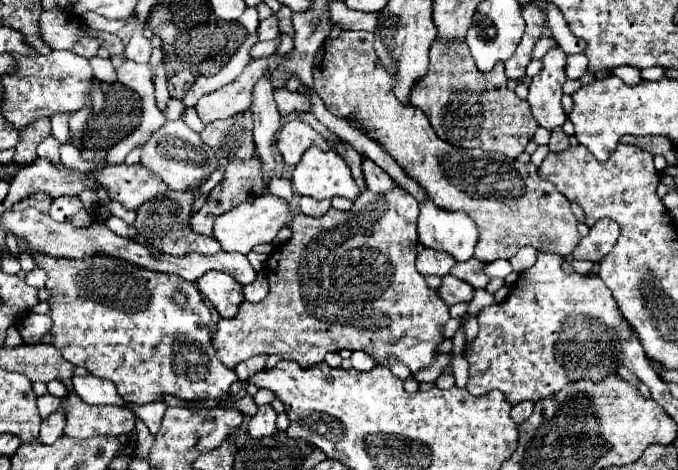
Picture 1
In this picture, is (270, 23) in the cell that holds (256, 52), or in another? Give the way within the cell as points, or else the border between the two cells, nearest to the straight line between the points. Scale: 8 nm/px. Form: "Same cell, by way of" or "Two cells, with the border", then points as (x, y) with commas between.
Two cells, with the border (258, 41), (264, 42), (274, 40), (275, 38), (277, 38), (277, 36), (281, 35)

